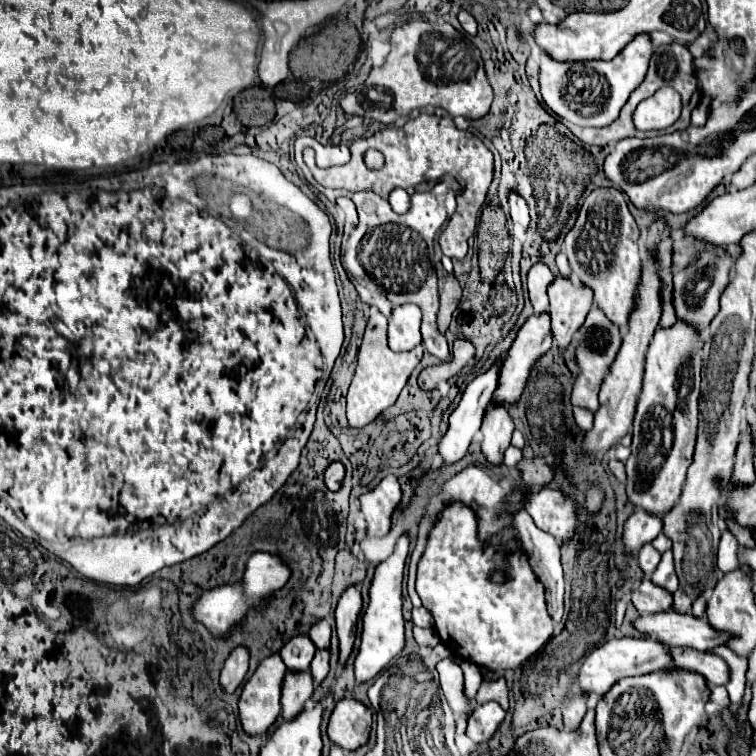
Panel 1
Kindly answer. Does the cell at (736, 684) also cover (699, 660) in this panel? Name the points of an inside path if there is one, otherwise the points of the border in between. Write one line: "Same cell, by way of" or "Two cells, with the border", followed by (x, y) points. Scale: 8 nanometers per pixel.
Two cells, with the border (708, 651), (721, 657), (729, 668), (729, 680), (724, 686)

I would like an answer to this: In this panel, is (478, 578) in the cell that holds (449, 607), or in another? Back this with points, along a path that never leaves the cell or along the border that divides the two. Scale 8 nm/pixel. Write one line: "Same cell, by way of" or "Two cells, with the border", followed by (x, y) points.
Same cell, by way of (461, 587)

